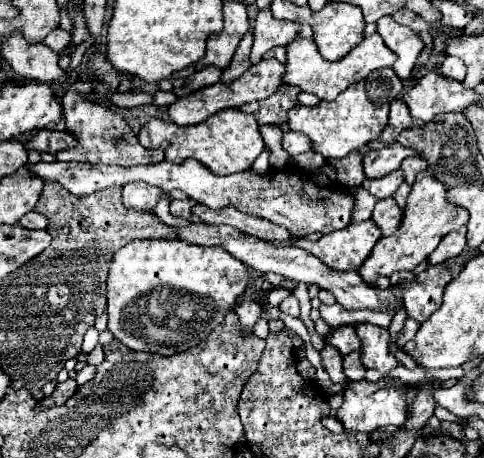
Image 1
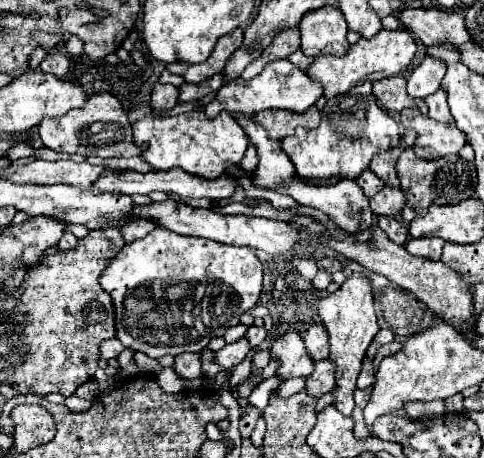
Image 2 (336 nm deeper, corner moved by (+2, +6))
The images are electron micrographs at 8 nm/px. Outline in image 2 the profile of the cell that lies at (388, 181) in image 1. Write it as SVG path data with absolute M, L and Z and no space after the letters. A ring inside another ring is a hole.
M371 170L361 172L361 174L359 174L359 178L357 178L355 182L365 190L365 194L367 194L369 198L373 198L373 196L381 190L381 186L385 186L385 182L383 182L377 174L373 174Z

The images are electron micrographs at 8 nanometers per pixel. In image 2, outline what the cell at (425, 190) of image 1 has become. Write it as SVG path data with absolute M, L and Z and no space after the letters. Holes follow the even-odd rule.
M353 272L335 294L325 296L319 300L319 316L329 332L329 358L337 364L337 388L335 388L335 404L341 414L349 416L353 410L353 392L355 382L361 370L363 356L367 352L367 346L371 344L373 336L379 332L377 316L375 316L375 300L373 300L373 288L371 278L361 272Z

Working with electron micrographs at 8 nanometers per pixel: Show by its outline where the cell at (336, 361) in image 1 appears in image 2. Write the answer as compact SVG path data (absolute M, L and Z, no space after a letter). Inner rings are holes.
M297 332L279 336L271 346L271 356L277 356L281 360L277 374L285 380L293 376L309 376L315 368L315 360L309 356L303 336Z

